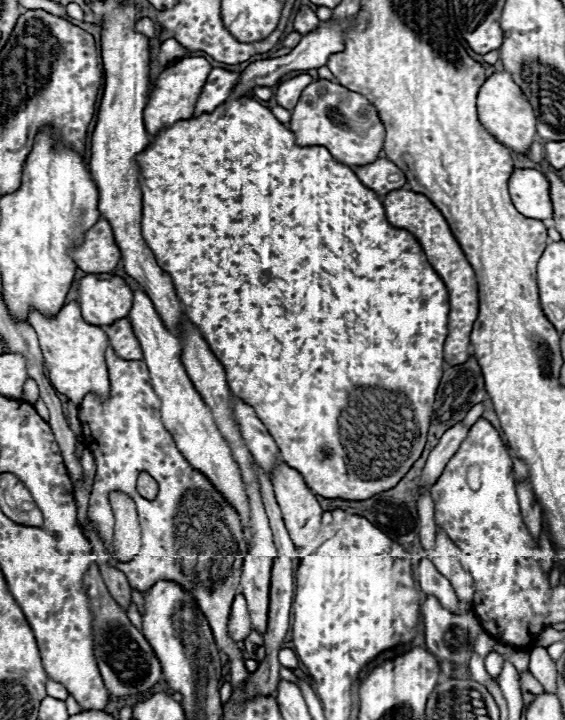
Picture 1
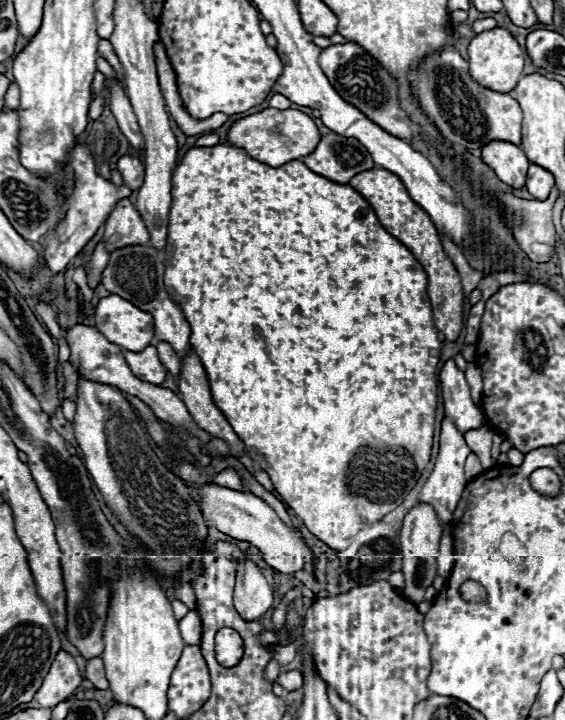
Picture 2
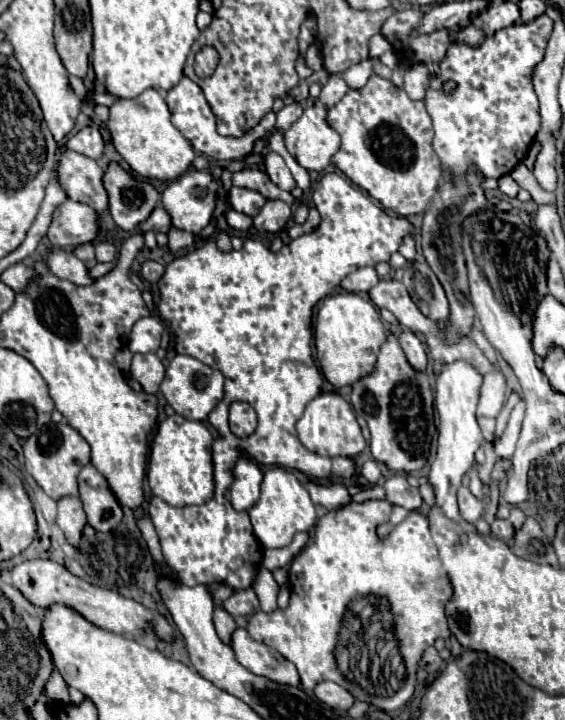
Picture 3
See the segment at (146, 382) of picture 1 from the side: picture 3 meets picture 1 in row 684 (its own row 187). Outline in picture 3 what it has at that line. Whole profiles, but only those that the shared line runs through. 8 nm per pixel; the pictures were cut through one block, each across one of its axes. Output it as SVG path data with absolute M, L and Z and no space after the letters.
M232 186L230 204L232 204L232 208L236 212L242 212L246 216L256 216L260 212L260 208L266 204L266 198L260 192L256 192L256 190Z

